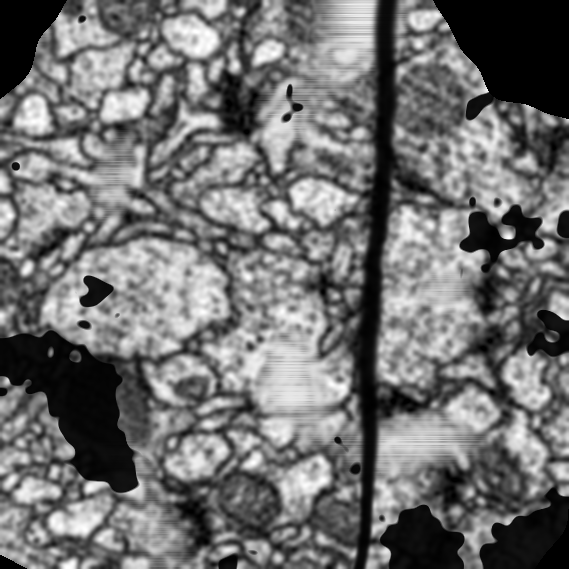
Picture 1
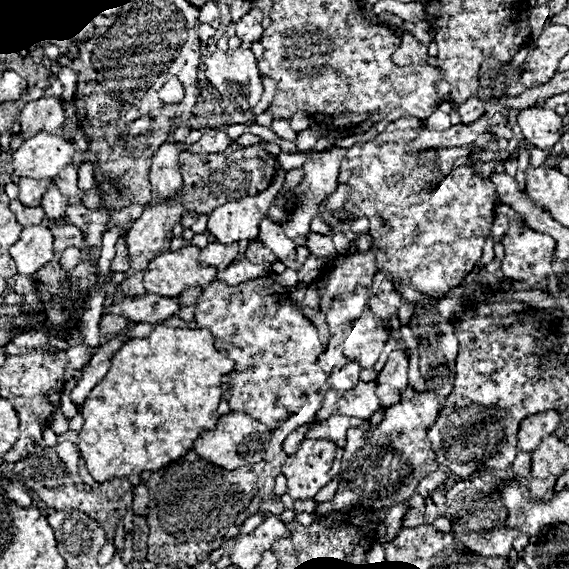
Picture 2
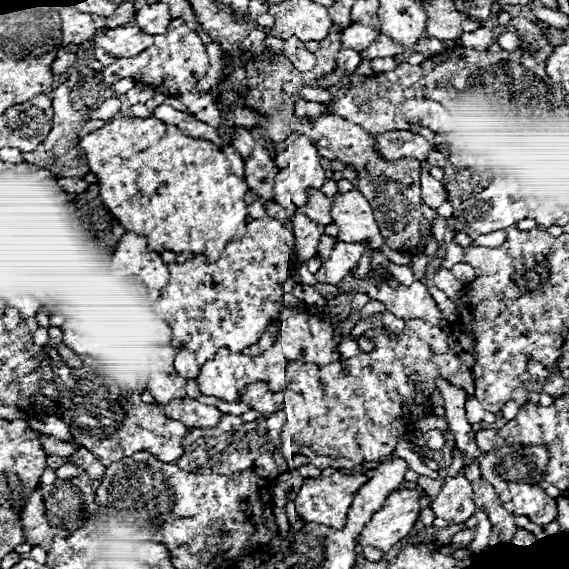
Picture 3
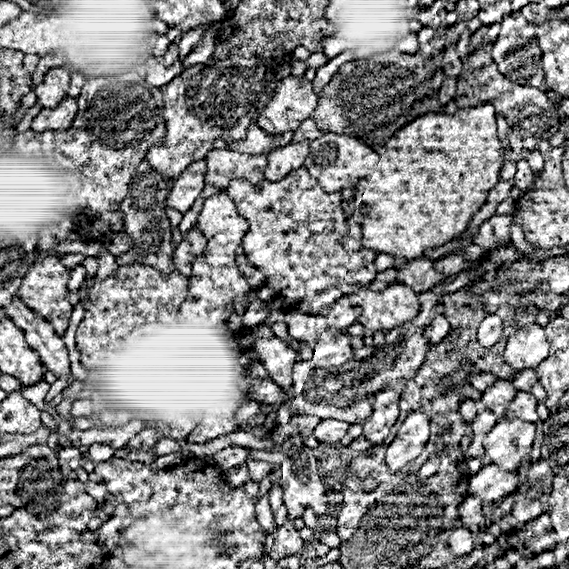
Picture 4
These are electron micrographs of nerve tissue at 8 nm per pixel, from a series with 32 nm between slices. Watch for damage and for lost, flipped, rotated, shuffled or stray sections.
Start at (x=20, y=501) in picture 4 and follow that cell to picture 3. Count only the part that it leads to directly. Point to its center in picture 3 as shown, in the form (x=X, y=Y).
(x=516, y=473)

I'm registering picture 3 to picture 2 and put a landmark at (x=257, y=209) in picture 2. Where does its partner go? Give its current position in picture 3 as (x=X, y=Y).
(x=369, y=240)

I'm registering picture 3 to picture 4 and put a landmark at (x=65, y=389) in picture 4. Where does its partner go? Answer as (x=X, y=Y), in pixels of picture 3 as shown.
(x=420, y=459)

